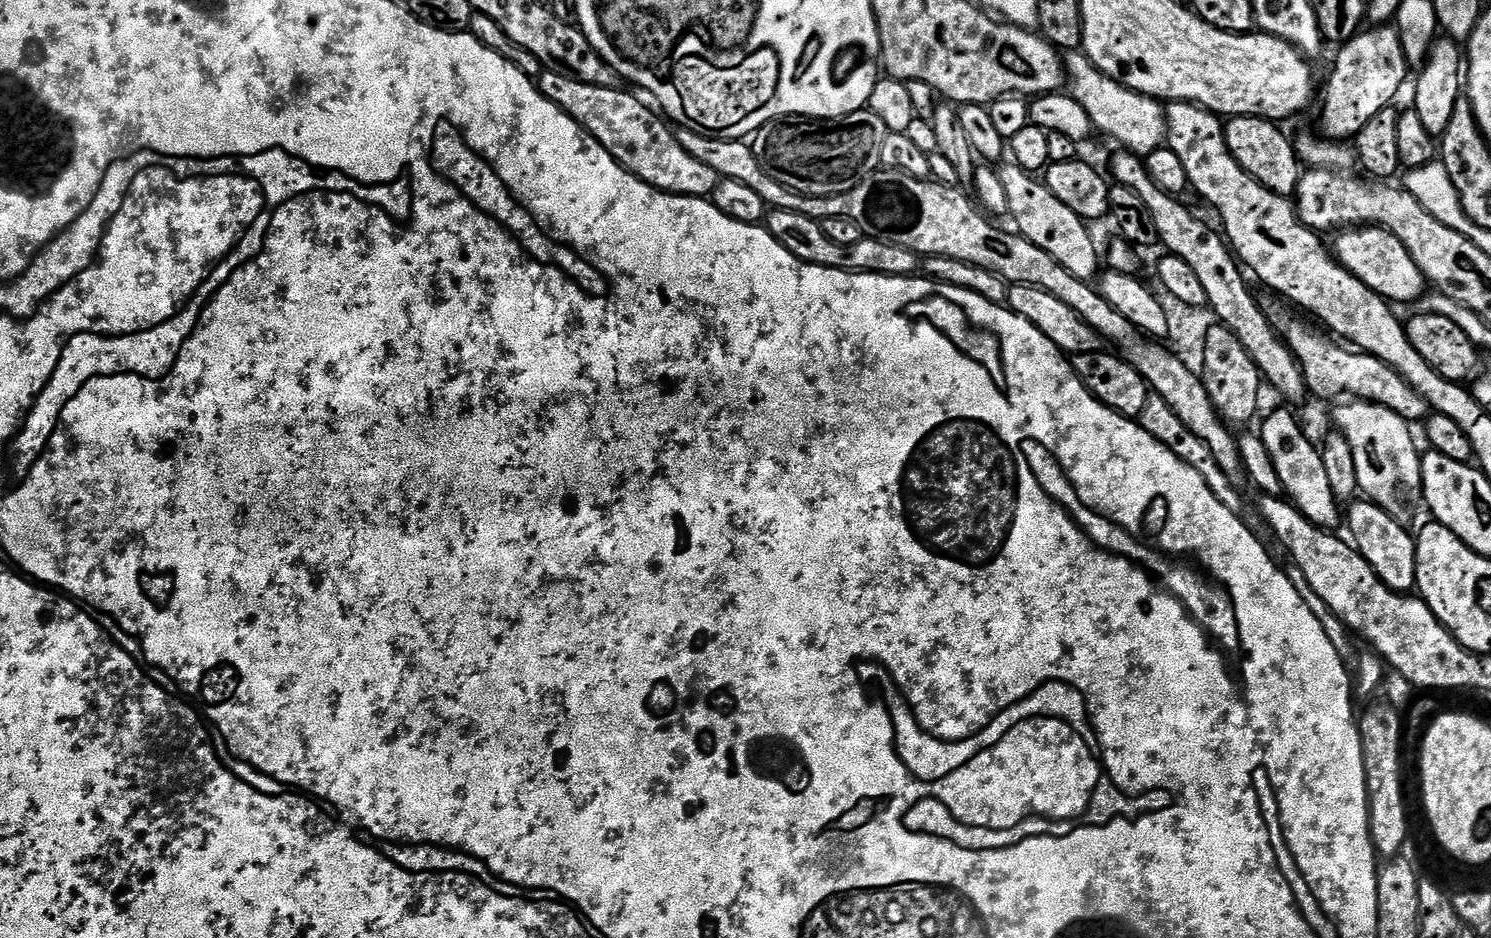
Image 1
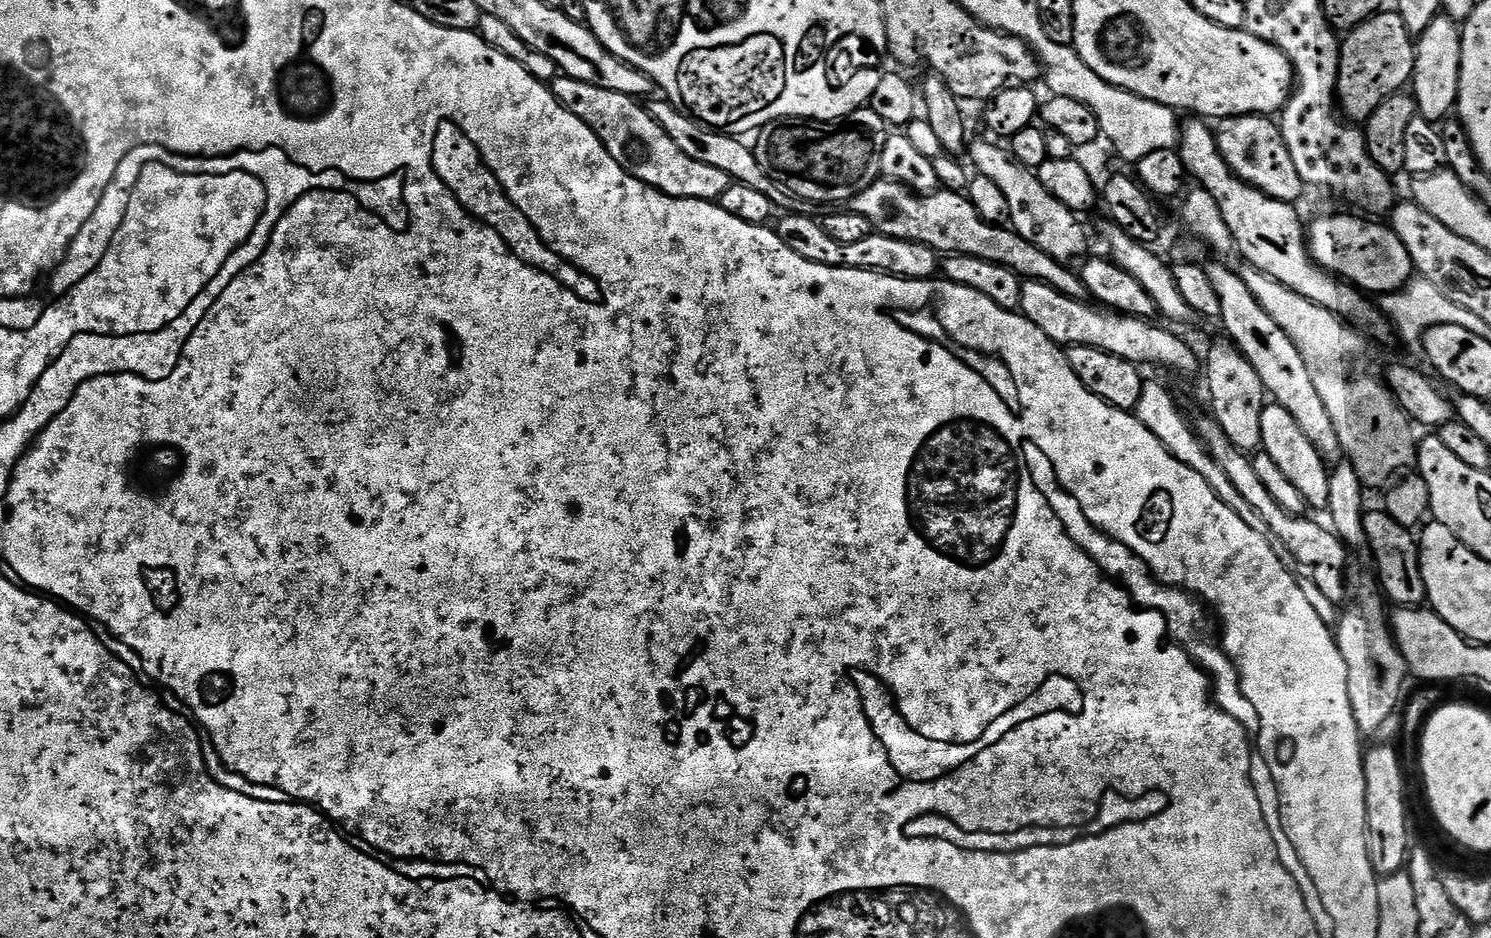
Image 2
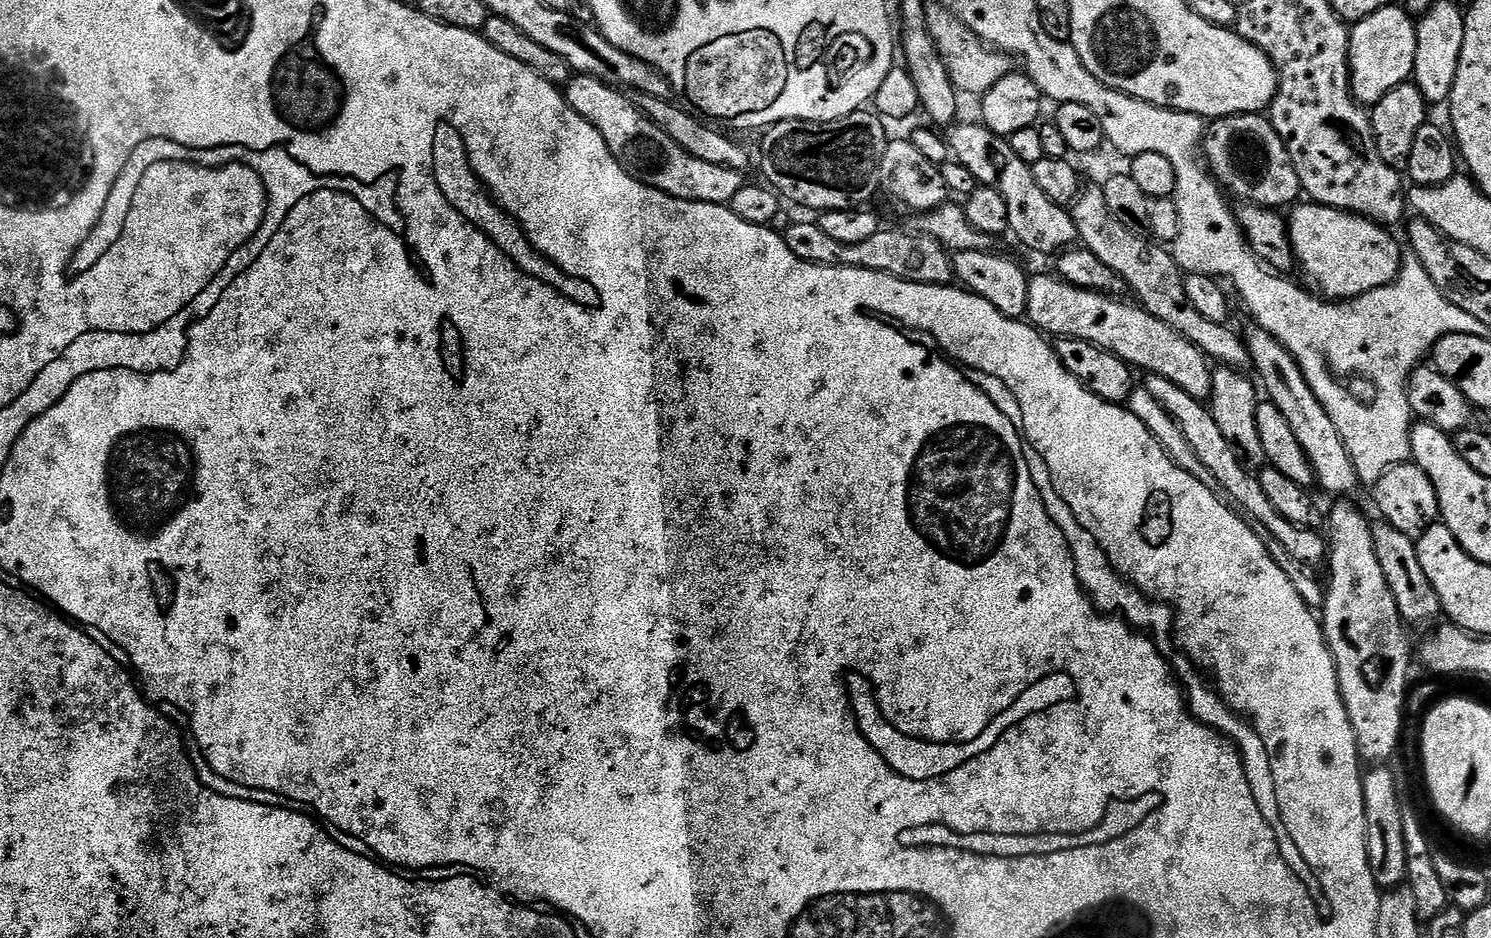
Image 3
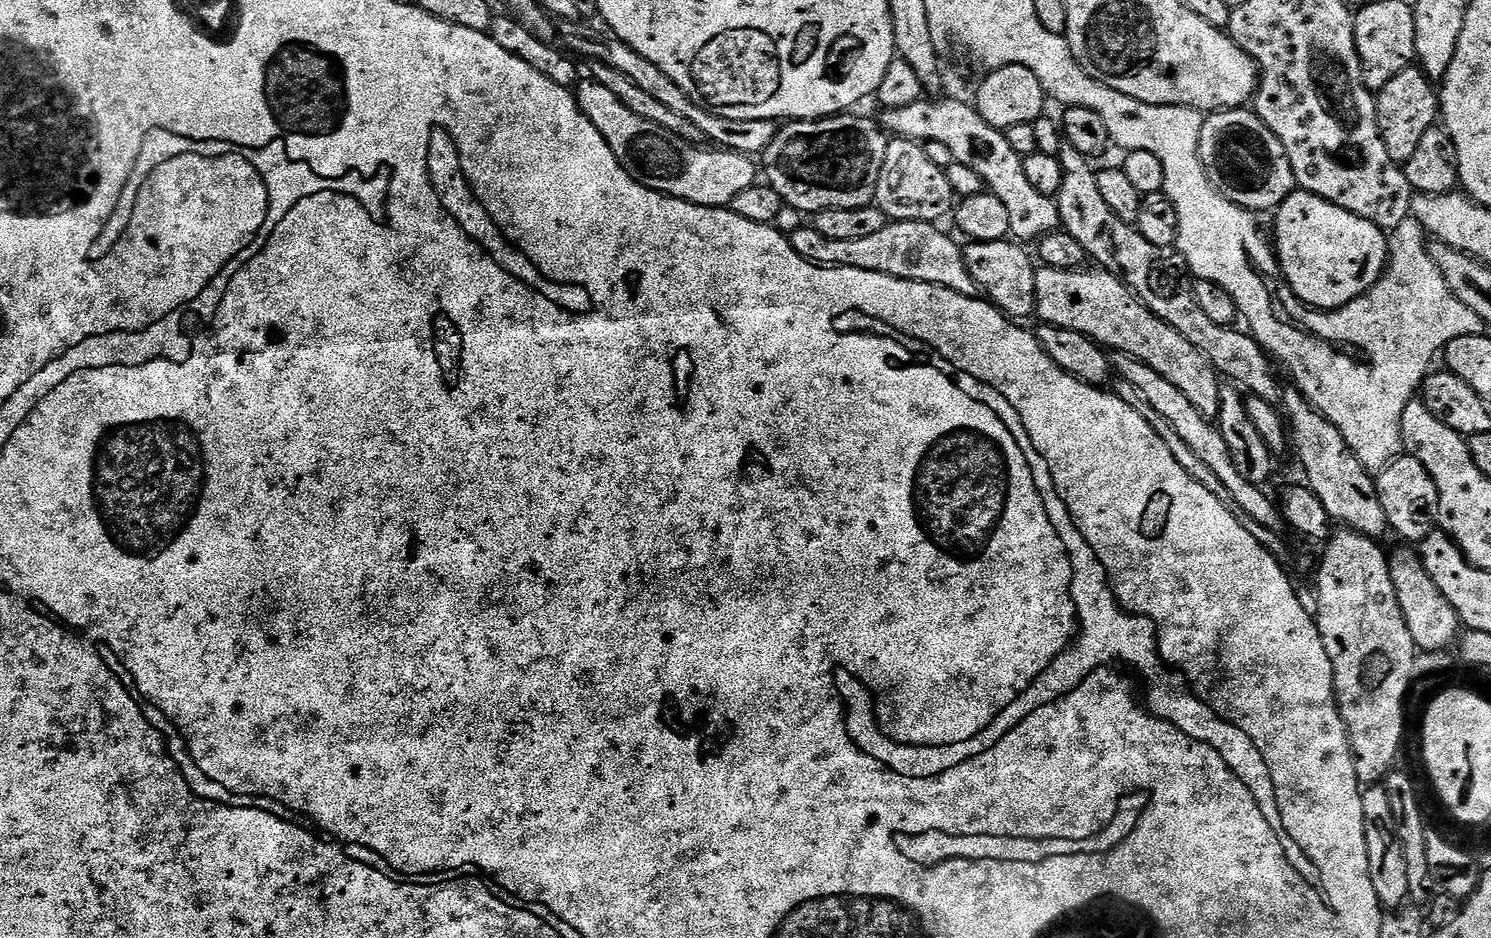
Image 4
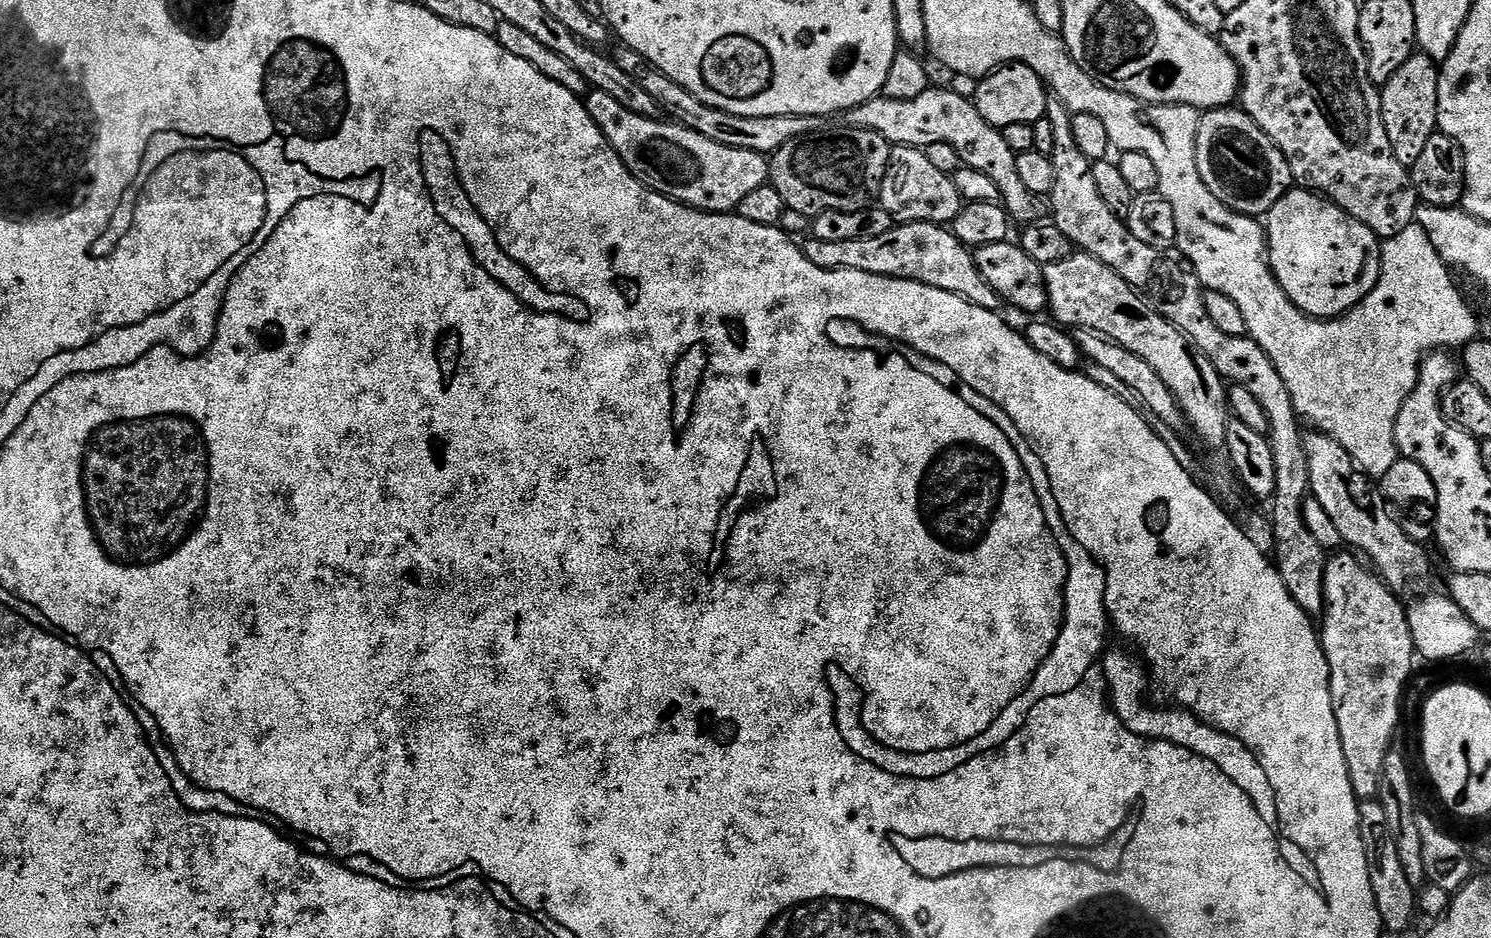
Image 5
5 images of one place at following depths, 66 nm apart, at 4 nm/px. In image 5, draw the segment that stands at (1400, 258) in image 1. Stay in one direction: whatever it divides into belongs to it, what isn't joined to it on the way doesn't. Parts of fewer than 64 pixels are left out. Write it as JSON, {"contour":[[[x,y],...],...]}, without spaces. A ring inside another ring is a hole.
{"contour":[[[1293,187],[1285,196],[1278,198],[1276,205],[1266,214],[1266,239],[1268,241],[1268,264],[1272,267],[1274,278],[1278,278],[1282,290],[1286,290],[1286,298],[1290,298],[1290,302],[1294,302],[1298,310],[1302,310],[1307,316],[1315,316],[1317,320],[1330,320],[1344,315],[1356,304],[1361,304],[1366,294],[1370,294],[1370,290],[1374,290],[1374,286],[1380,281],[1380,250],[1382,247],[1380,237],[1375,236],[1362,222],[1358,222],[1358,218],[1346,214],[1337,204],[1333,204],[1332,201],[1306,188]]]}

